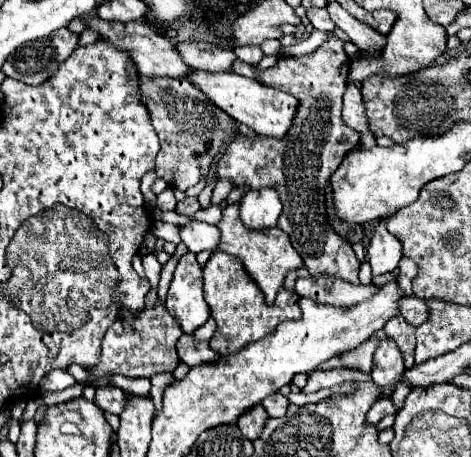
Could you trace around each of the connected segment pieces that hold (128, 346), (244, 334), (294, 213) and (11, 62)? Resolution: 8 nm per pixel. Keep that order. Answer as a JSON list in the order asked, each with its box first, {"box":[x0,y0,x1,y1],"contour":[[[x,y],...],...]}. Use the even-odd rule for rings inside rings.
[{"box":[89,299,183,379],"contour":[[[157,299],[153,307],[145,307],[141,311],[119,311],[119,319],[107,329],[101,345],[101,359],[89,371],[93,379],[101,379],[107,375],[125,375],[125,377],[153,377],[155,373],[175,371],[179,365],[179,357],[175,351],[175,343],[183,335],[179,323],[169,315],[165,303]],[[109,361],[109,373],[107,373]]]},{"box":[203,251,301,355],"contour":[[[215,251],[207,261],[207,265],[203,267],[203,291],[205,291],[205,301],[211,307],[211,315],[217,321],[217,331],[209,343],[211,349],[217,351],[219,355],[231,355],[235,351],[241,351],[249,343],[263,339],[281,321],[293,321],[301,317],[297,305],[301,297],[297,293],[281,287],[275,303],[267,305],[263,291],[247,275],[243,263],[233,255],[225,255],[223,251]]]},{"box":[217,37,359,283],"contour":[[[329,37],[321,47],[303,57],[281,57],[273,67],[259,71],[259,83],[291,93],[297,99],[297,113],[291,129],[281,139],[245,137],[235,133],[227,151],[217,163],[217,175],[229,177],[235,185],[249,185],[251,189],[271,187],[279,193],[283,213],[279,227],[291,237],[293,247],[303,257],[303,265],[311,275],[335,275],[351,283],[359,283],[357,259],[351,243],[335,233],[327,221],[325,187],[331,175],[341,165],[343,157],[359,145],[359,133],[347,127],[341,119],[343,93],[349,77],[349,57],[339,37]]]},{"box":[1,27,77,85],"contour":[[[67,27],[13,51],[1,71],[25,85],[41,85],[75,51],[77,35]]]}]

